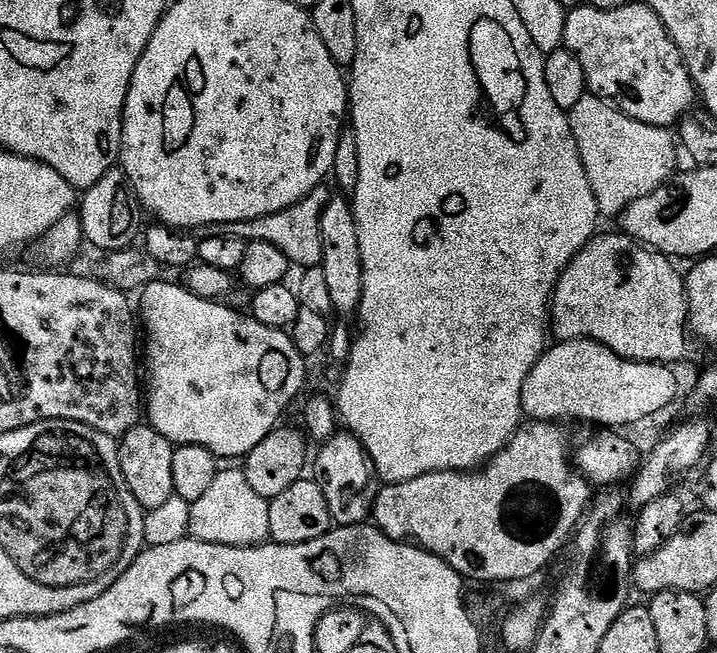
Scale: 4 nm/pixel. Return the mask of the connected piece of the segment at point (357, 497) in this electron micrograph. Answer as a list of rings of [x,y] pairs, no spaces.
[[[347,430],[337,431],[326,440],[317,458],[315,455],[312,471],[321,484],[327,505],[330,508],[333,523],[337,527],[365,523],[371,517],[370,492],[368,486],[372,479],[372,468],[364,444]]]

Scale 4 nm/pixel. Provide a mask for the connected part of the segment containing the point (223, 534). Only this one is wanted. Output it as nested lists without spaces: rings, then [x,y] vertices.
[[[239,467],[217,471],[214,483],[206,494],[191,501],[191,505],[188,535],[193,540],[239,548],[269,543],[270,502],[250,487],[246,474]]]

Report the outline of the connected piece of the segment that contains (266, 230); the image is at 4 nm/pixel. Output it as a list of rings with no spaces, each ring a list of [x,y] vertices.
[[[321,186],[315,188],[302,202],[294,202],[286,210],[278,210],[278,214],[266,214],[262,218],[254,218],[246,222],[237,224],[207,224],[201,228],[195,229],[194,235],[197,241],[206,238],[222,238],[223,236],[233,236],[242,238],[246,242],[257,240],[258,242],[270,242],[270,246],[278,246],[282,254],[286,254],[289,265],[300,268],[319,269],[322,262],[322,210],[326,210],[330,199],[330,193],[327,187]]]

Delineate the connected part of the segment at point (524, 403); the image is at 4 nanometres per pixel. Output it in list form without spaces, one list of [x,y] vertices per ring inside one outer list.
[[[565,340],[551,345],[540,361],[530,370],[522,386],[521,413],[529,421],[585,420],[588,426],[603,426],[608,430],[623,429],[623,424],[636,424],[664,412],[676,400],[676,376],[667,364],[639,364],[637,360],[624,360],[606,346],[593,340]]]

